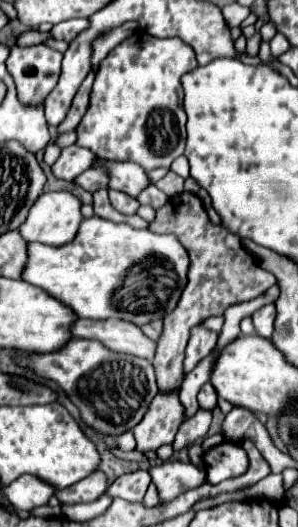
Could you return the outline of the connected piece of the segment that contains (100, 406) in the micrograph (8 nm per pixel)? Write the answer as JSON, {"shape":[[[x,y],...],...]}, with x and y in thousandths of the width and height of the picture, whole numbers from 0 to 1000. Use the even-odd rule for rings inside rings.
{"shape":[[[238,643],[238,651],[191,670],[97,674],[91,681],[70,681],[70,693],[97,693],[124,712],[191,723],[272,780],[272,795],[326,822],[379,829],[446,814],[534,742],[513,693],[493,681],[379,670],[332,647]]]}

